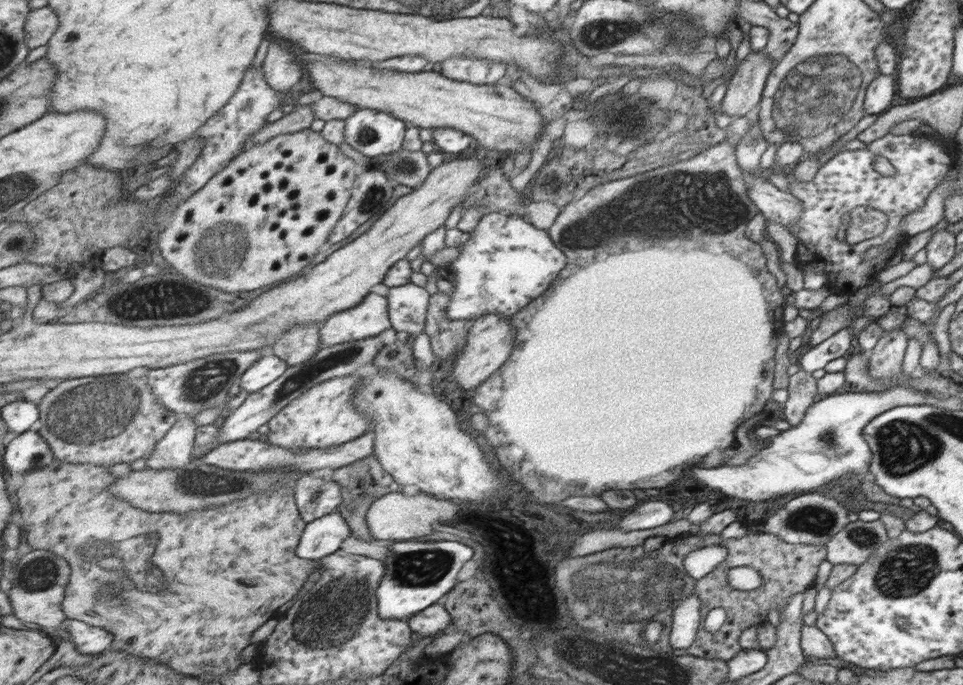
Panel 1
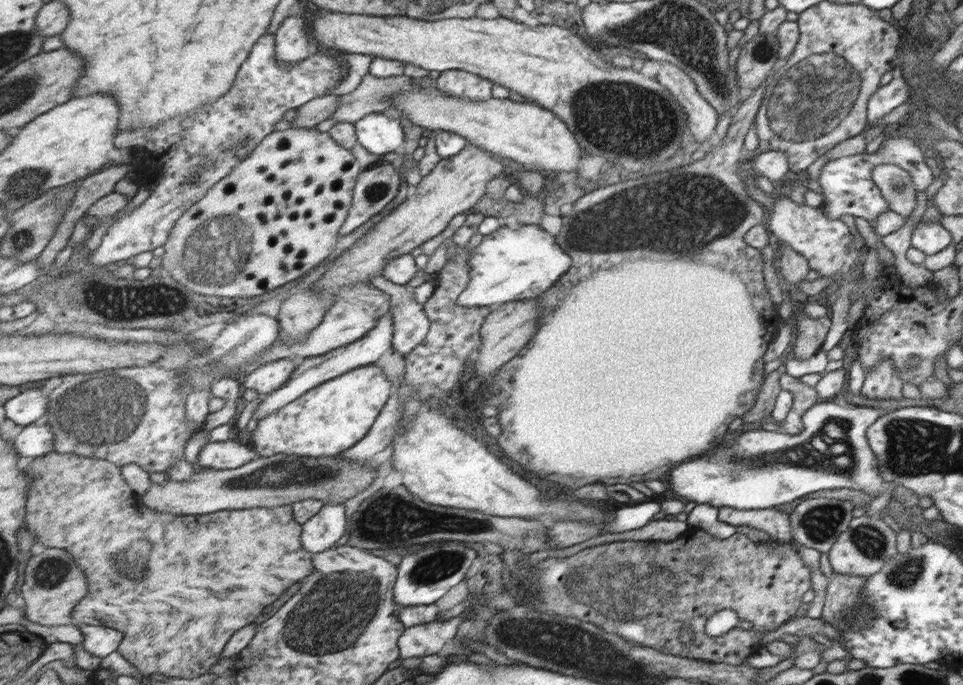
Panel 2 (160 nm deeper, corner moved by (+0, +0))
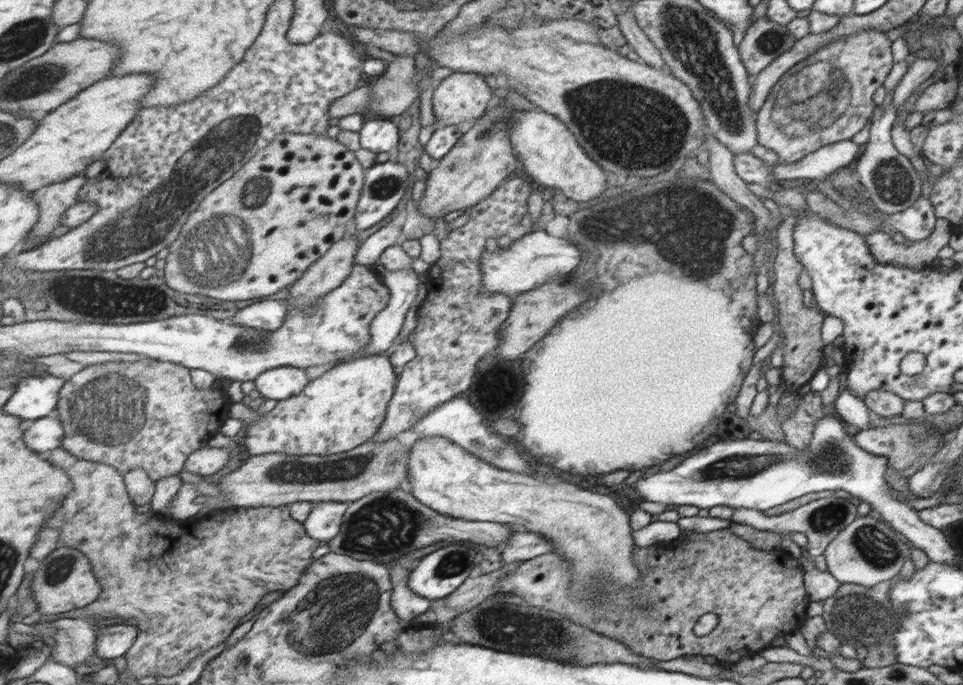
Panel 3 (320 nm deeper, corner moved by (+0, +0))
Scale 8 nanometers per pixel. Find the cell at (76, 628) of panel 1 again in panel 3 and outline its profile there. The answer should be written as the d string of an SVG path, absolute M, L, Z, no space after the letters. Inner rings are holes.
M110 625L99 628L97 633L98 656L105 659L117 658L127 654L127 650L135 644L139 636L137 626Z

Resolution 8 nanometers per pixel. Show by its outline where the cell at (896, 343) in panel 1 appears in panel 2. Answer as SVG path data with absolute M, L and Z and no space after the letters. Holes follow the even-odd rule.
M886 358L865 372L859 393L865 398L879 398L884 401L889 399L896 403L902 397L902 385L890 358Z

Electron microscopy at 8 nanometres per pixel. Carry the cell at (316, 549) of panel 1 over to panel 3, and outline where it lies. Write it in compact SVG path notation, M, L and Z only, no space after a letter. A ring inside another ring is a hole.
M318 502L304 522L305 528L321 544L327 544L340 533L349 507L350 502Z

